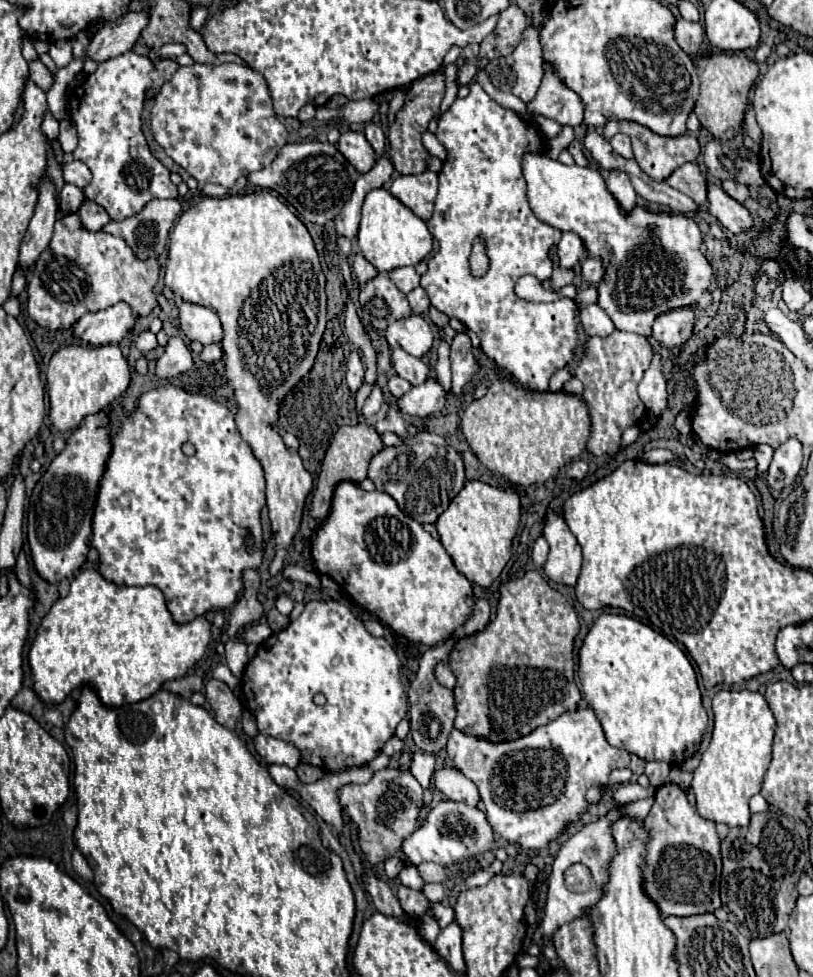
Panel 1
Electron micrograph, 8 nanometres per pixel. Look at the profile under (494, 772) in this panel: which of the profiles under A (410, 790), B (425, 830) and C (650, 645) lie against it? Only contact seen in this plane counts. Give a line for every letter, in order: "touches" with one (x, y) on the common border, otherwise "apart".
A: apart
B: touches (491, 826)
C: touches (604, 731)

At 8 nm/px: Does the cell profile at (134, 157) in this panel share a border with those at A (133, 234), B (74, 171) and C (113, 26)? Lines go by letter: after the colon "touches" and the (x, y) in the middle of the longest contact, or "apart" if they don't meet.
A: touches (144, 206)
B: touches (86, 166)
C: touches (114, 56)

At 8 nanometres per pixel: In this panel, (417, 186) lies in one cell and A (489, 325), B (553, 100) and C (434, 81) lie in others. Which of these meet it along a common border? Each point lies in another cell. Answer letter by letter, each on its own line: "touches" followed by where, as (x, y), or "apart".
A: touches (435, 198)
B: apart
C: touches (414, 174)

